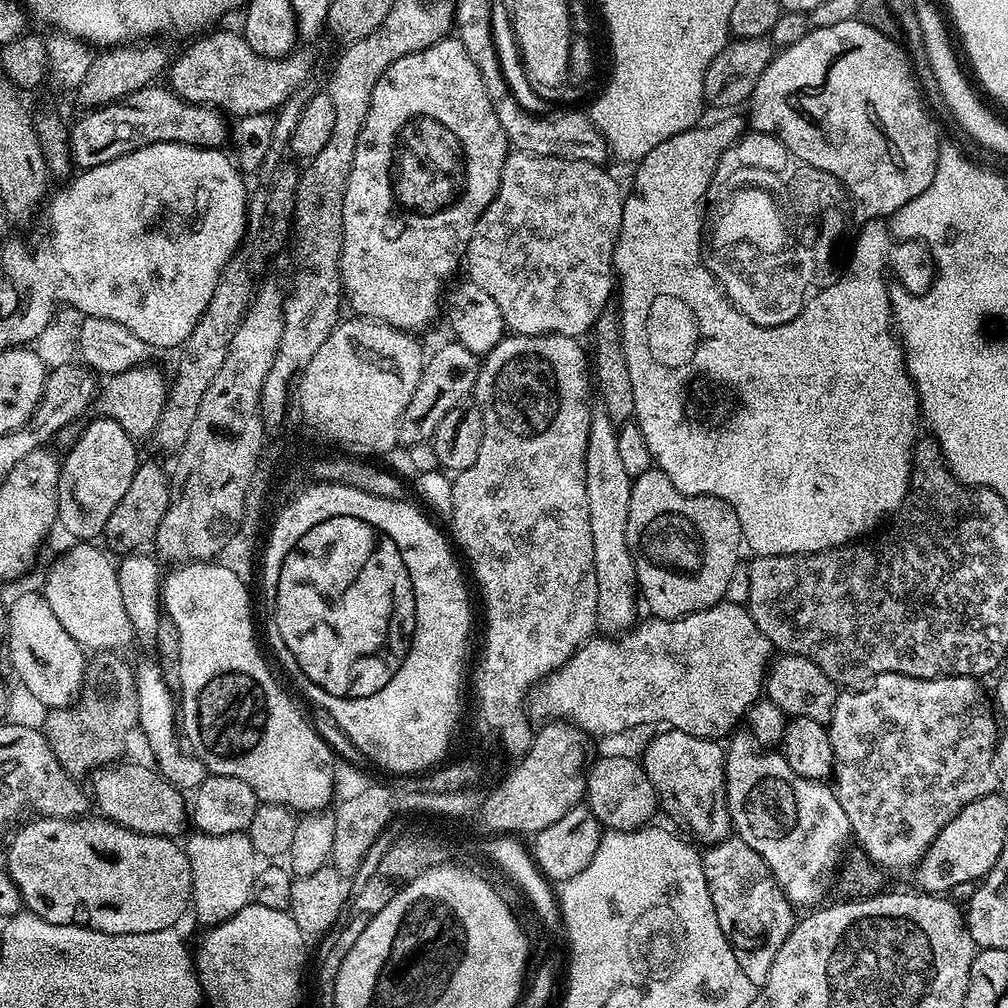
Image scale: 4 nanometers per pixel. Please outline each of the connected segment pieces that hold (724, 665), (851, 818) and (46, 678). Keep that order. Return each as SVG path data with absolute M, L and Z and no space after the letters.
M721 602L715 604L713 608L707 608L701 612L695 612L689 616L679 616L677 620L657 620L648 618L648 621L637 623L634 630L629 630L623 634L608 635L596 634L591 640L584 643L570 659L561 666L557 672L548 675L547 680L540 681L534 692L536 704L540 707L540 712L552 722L568 722L575 724L581 732L592 736L616 736L619 732L624 732L627 728L636 728L639 724L656 724L667 726L669 729L685 732L691 736L697 736L703 740L719 741L720 736L727 737L733 731L732 727L736 723L743 721L748 715L749 708L761 699L762 689L766 684L766 673L773 659L774 649L772 643L758 630L758 626L752 621L747 607L743 604L729 604Z
M897 672L877 676L867 686L845 691L837 695L836 705L826 725L830 746L834 750L834 791L846 818L850 822L854 836L860 839L863 853L881 869L908 868L920 863L924 851L932 845L934 838L946 822L953 820L964 807L983 796L991 796L1000 786L1000 766L996 762L996 742L998 739L998 716L986 701L980 697L981 681L974 676L939 676L933 680L923 680L913 676L903 676Z
M28 592L13 602L8 612L8 656L29 694L41 700L45 709L69 707L85 685L85 649L62 630L62 622L54 618L54 610L43 595Z

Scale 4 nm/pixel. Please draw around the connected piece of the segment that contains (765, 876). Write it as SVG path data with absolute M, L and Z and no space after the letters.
M729 838L720 844L711 845L703 853L702 859L710 898L714 902L714 914L718 914L718 926L722 926L722 934L726 934L730 942L734 958L738 958L738 966L742 966L742 974L750 978L753 989L759 990L770 978L770 966L774 966L778 950L782 950L786 938L790 938L794 930L798 919L797 909L788 901L788 896L780 888L780 883L776 881L764 859L739 838Z

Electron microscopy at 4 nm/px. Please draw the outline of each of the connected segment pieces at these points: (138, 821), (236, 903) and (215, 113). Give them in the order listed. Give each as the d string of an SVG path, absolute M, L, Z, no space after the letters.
M117 762L101 771L95 777L91 795L98 807L99 815L113 820L131 832L141 832L147 836L179 837L180 827L189 819L190 812L183 800L181 789L165 780L155 767L144 764L124 764Z
M195 834L186 843L188 861L192 867L191 907L204 926L215 926L238 914L252 900L252 887L258 867L258 857L246 834L206 836Z
M149 86L115 103L89 111L68 134L72 162L77 169L97 168L151 144L193 144L196 148L219 148L229 143L229 117L211 104L192 104L167 87Z

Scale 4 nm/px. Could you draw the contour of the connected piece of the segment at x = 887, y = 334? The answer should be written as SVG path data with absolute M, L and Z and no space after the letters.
M736 114L725 115L728 117L717 124L705 123L682 134L674 134L674 138L666 138L666 142L654 146L654 150L650 150L650 154L646 154L644 159L639 161L637 168L640 169L637 170L636 181L632 184L632 193L627 193L624 202L620 237L616 243L614 272L618 277L618 296L620 292L618 315L621 342L624 344L631 385L634 386L634 420L640 425L642 434L646 434L646 446L650 446L655 467L665 472L670 482L674 482L674 486L682 490L682 494L717 496L719 500L725 500L738 514L743 543L747 547L749 544L756 556L821 552L824 548L838 548L871 533L871 528L883 516L891 517L904 503L912 479L912 449L918 439L916 423L919 425L922 420L920 395L916 392L916 384L908 373L907 364L904 363L904 349L894 335L892 296L888 281L884 278L886 232L883 227L862 229L860 241L852 252L852 261L849 262L848 269L841 274L840 280L834 281L829 288L821 287L792 321L782 325L768 327L755 324L750 318L746 318L725 295L724 289L707 269L701 256L700 199L707 194L720 159L727 152L729 155L733 151L734 145L746 132L745 117L743 120L740 116L732 115Z

